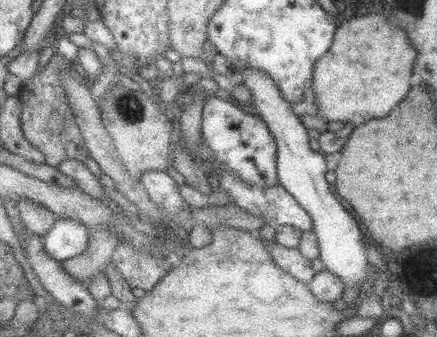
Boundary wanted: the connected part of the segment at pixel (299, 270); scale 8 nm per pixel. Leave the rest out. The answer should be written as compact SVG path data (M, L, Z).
M275 242L269 250L275 264L288 272L296 280L309 284L315 276L311 261L304 258L296 248L284 247Z

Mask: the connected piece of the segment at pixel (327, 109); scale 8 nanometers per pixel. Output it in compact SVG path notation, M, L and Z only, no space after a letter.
M386 10L380 13L363 11L349 20L342 20L335 30L332 46L314 63L311 83L317 100L317 116L327 123L359 123L384 118L394 107L400 106L410 90L414 90L410 80L416 56L416 49L410 45L407 32L394 24Z

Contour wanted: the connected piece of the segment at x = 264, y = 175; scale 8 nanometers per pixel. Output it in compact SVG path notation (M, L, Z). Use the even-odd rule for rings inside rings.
M210 94L203 108L202 139L212 161L226 165L231 173L259 187L278 186L277 142L258 114L246 113L230 100Z

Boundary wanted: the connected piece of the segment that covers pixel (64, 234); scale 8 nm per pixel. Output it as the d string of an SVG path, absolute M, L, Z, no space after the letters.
M60 216L58 224L46 236L50 257L64 262L88 252L90 229L79 218Z

